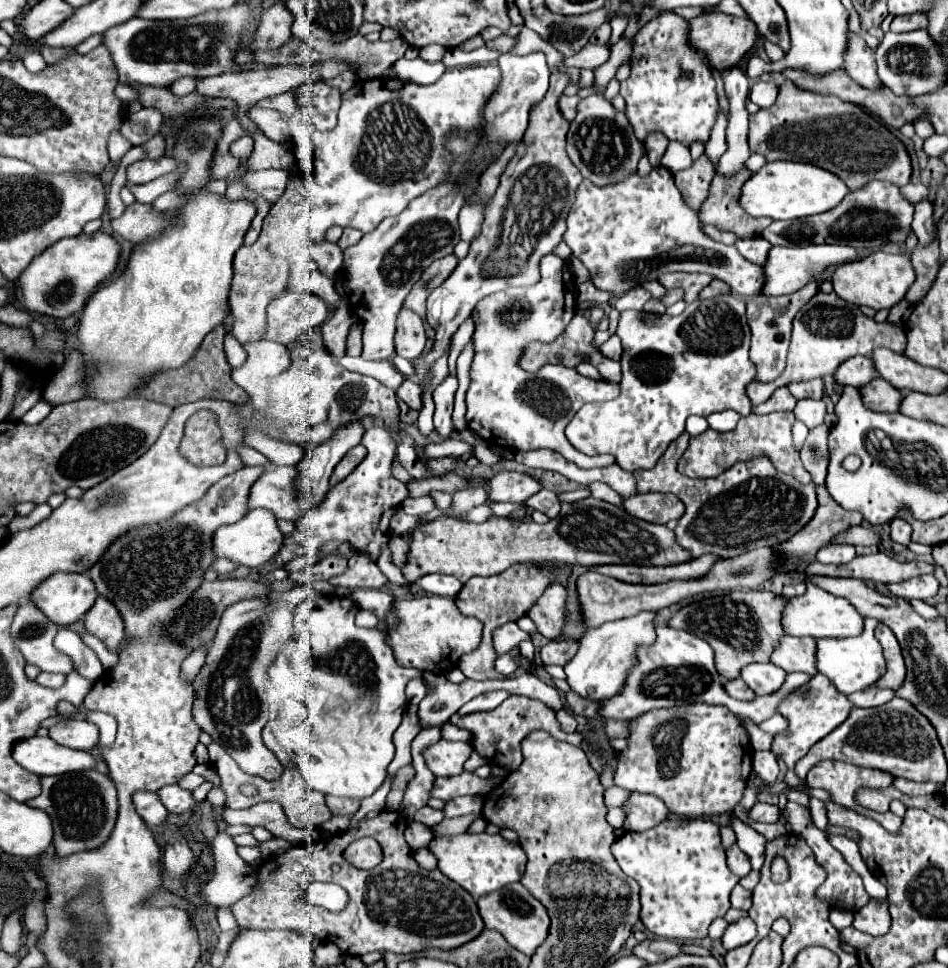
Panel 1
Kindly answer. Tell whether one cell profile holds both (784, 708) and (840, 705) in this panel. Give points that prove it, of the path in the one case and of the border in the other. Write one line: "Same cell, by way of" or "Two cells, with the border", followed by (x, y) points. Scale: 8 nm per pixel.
Same cell, by way of (816, 715), (836, 704)

